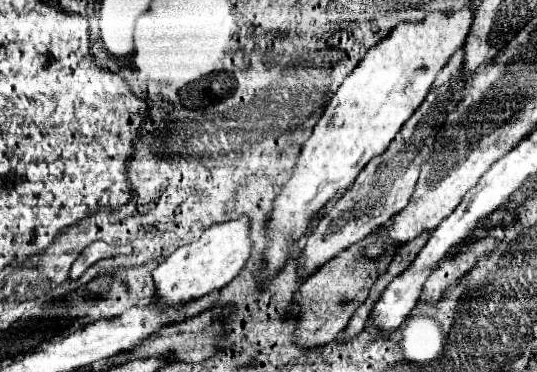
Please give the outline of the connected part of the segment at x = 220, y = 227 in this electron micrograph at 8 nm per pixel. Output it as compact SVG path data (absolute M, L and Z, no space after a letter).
M240 216L236 220L220 222L210 226L196 242L180 246L152 272L156 282L156 294L164 304L176 304L188 298L200 298L214 290L224 288L232 278L236 278L252 254L252 228L250 218Z

